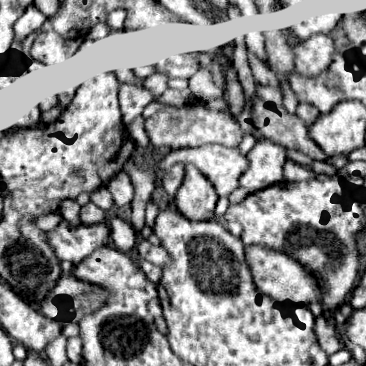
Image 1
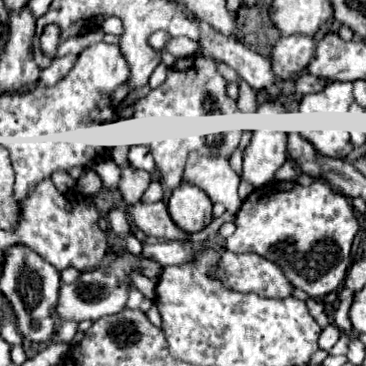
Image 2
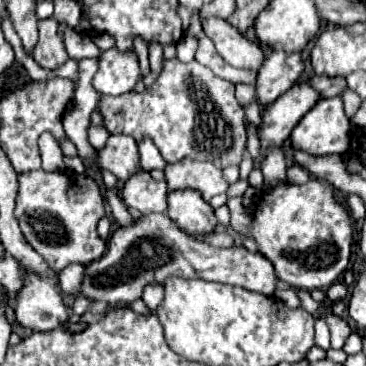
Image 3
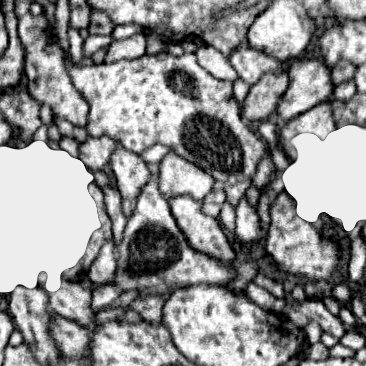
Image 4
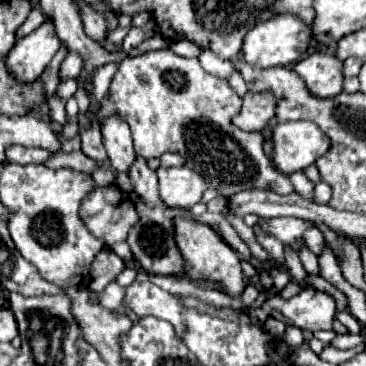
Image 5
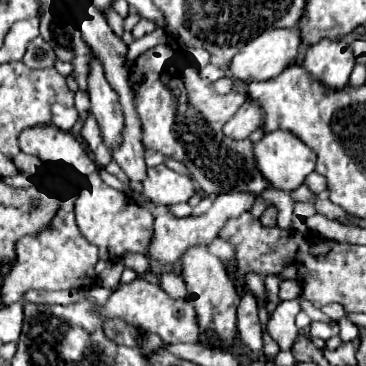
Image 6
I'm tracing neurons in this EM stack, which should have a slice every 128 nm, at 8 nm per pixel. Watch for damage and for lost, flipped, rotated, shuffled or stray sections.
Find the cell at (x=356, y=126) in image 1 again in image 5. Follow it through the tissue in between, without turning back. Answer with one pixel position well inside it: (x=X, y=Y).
(x=296, y=145)

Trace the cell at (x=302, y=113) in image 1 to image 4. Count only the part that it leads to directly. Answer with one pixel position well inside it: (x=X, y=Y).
(x=344, y=71)

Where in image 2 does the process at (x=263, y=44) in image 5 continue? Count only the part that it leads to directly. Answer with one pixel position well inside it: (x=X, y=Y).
(x=300, y=9)

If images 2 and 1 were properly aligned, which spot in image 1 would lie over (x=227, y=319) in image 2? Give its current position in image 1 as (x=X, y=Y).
(x=227, y=328)

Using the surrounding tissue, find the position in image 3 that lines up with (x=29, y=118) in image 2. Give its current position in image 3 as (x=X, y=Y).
(x=29, y=121)

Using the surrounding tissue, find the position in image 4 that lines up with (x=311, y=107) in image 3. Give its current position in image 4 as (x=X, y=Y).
(x=313, y=104)

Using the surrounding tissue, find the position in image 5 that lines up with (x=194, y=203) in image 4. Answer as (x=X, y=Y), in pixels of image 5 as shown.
(x=194, y=206)

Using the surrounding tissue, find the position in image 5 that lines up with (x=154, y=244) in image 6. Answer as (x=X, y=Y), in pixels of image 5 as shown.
(x=154, y=243)

